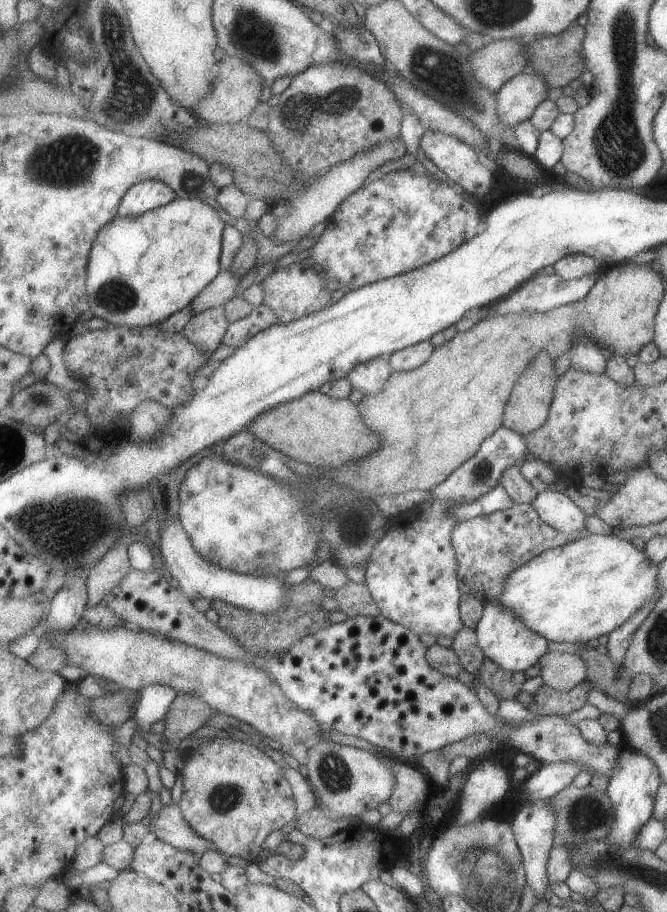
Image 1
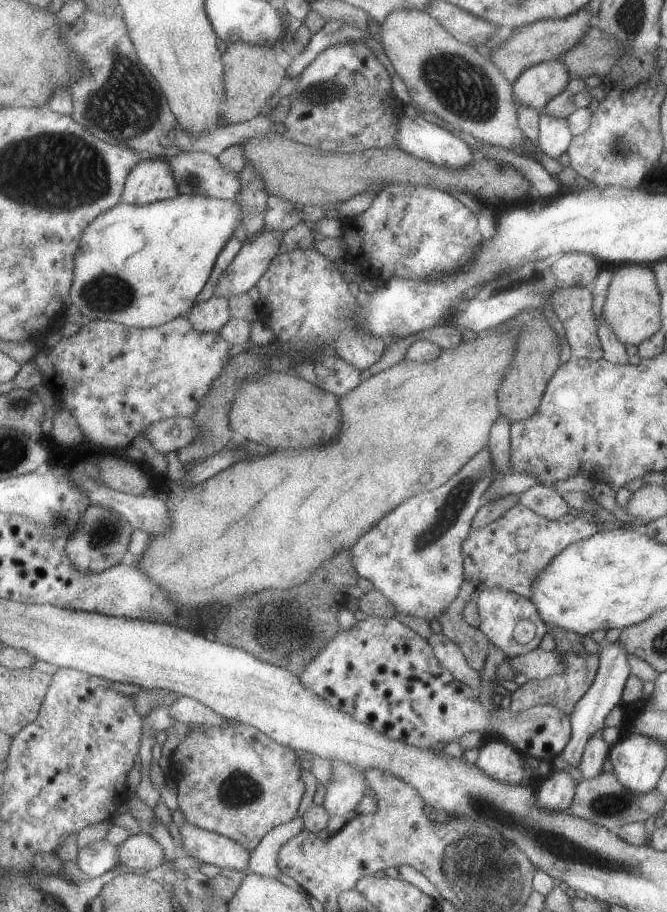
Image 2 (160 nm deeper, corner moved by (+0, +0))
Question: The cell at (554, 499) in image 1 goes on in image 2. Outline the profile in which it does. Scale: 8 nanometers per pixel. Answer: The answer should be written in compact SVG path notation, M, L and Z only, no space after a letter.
M537 483L520 492L518 502L535 511L535 514L551 520L561 518L569 508L559 492Z

